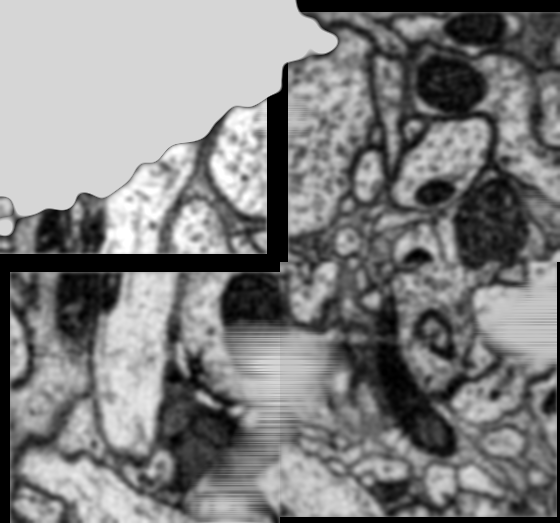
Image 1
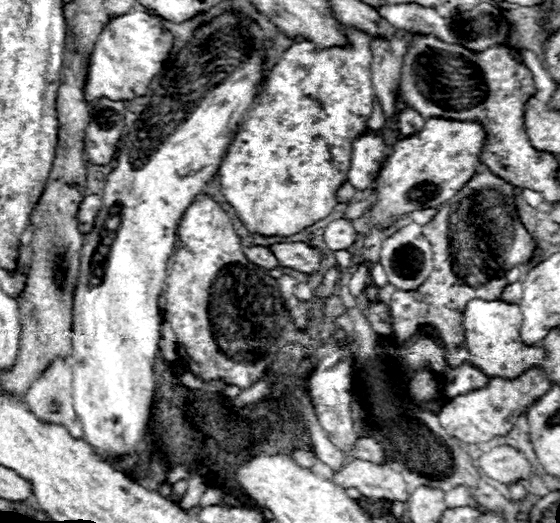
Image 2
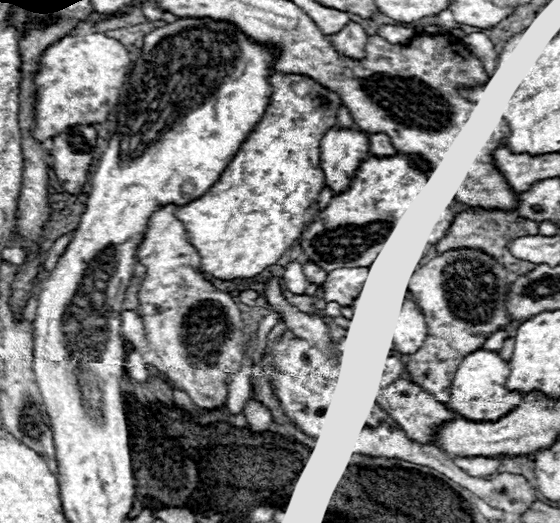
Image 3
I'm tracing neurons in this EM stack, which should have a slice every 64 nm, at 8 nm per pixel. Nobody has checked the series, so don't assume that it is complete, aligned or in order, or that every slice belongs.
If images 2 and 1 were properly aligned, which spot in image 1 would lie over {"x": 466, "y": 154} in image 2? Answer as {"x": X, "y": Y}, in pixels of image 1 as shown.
{"x": 469, "y": 155}

